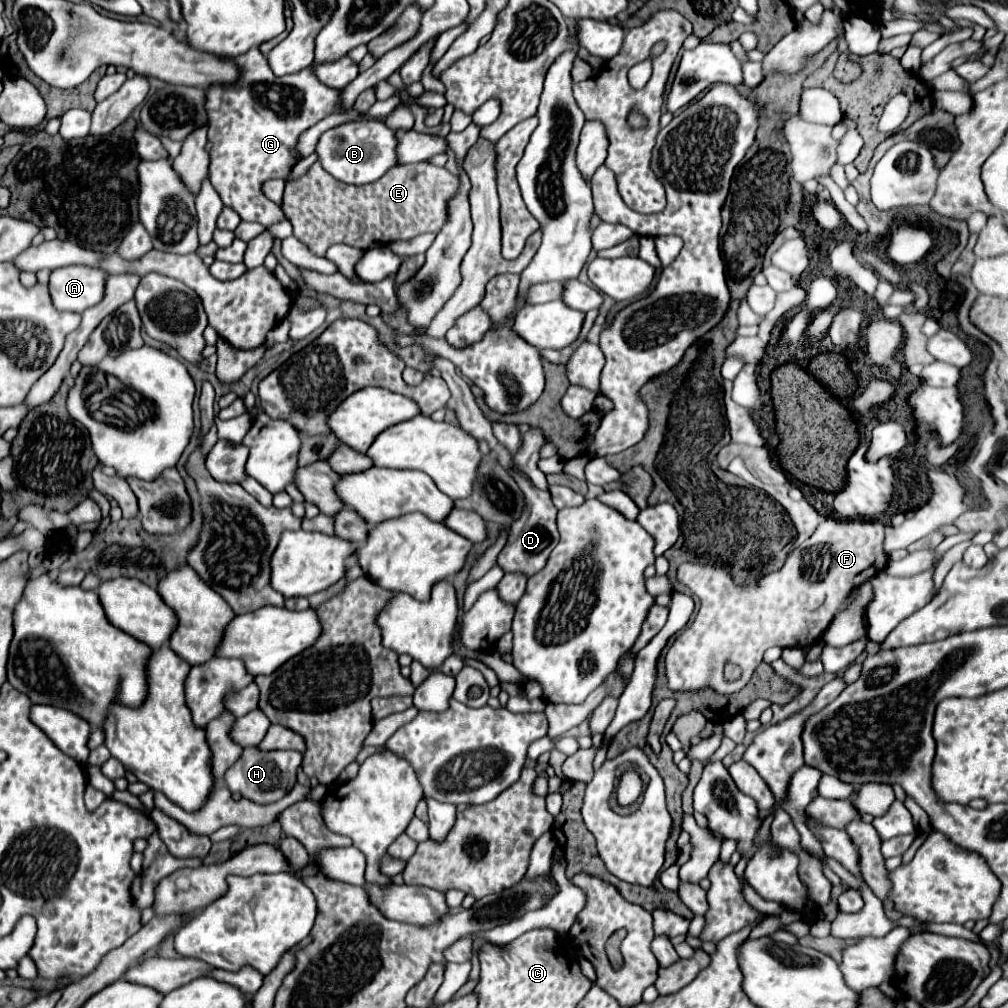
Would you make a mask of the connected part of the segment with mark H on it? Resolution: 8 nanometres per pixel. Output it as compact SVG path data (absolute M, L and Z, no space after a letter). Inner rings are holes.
M251 745L245 747L239 761L235 761L231 769L227 769L225 783L231 793L241 793L243 797L257 803L273 803L283 799L291 791L301 761L303 755L299 751L263 751L259 749L259 745Z

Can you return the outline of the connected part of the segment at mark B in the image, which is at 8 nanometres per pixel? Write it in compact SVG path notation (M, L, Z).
M349 121L339 127L333 127L325 131L317 143L317 155L325 171L329 171L339 181L351 183L351 185L367 185L371 181L377 181L397 163L395 155L395 131L389 129L381 121Z

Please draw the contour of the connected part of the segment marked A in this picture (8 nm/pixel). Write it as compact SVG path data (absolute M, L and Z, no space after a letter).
M71 265L51 273L49 291L53 305L61 311L83 313L103 299L103 285L107 275L97 267Z

